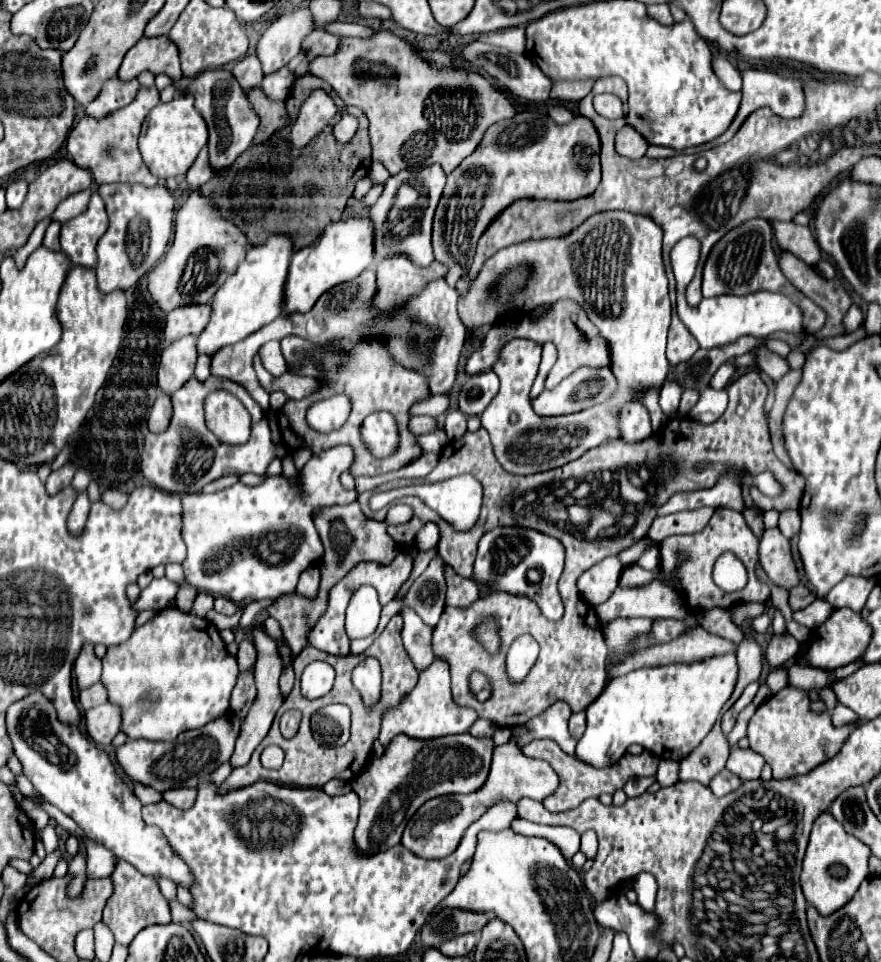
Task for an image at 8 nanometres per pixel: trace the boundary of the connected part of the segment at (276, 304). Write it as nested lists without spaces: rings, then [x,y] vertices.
[[[274,233],[262,245],[252,245],[238,271],[226,279],[212,299],[212,317],[204,333],[198,337],[198,351],[214,355],[220,347],[242,341],[256,329],[274,321],[284,307],[284,287],[288,279],[290,259],[294,255],[292,239],[284,233]]]

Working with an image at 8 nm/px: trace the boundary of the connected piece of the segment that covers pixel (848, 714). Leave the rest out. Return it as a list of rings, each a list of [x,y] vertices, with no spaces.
[[[836,705],[836,709],[830,713],[830,717],[832,717],[832,725],[834,727],[844,727],[844,725],[852,725],[852,723],[858,723],[860,719],[856,719],[856,715],[848,709],[848,707],[844,707],[844,705]]]

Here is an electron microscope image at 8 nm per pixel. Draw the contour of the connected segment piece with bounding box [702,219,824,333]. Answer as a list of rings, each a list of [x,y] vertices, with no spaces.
[[[750,219],[744,225],[734,227],[728,231],[712,249],[704,263],[702,273],[702,291],[704,297],[716,297],[716,295],[746,295],[752,291],[776,291],[788,295],[804,313],[804,329],[806,333],[814,333],[820,327],[824,327],[824,309],[814,305],[808,297],[804,297],[780,271],[776,261],[776,251],[772,247],[772,227],[766,219]]]

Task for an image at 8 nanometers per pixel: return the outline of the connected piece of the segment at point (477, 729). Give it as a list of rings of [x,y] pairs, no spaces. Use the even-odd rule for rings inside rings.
[[[477,719],[468,733],[475,737],[492,736],[497,725],[486,719]]]

